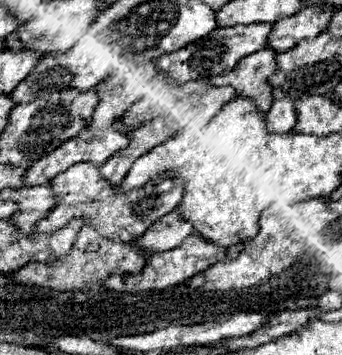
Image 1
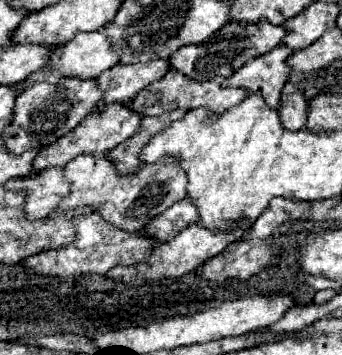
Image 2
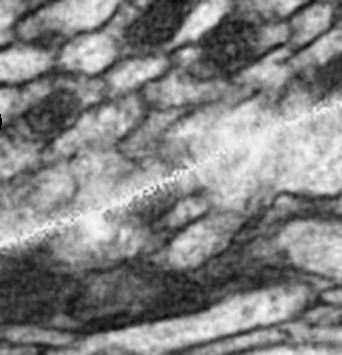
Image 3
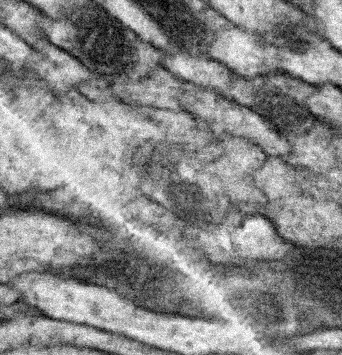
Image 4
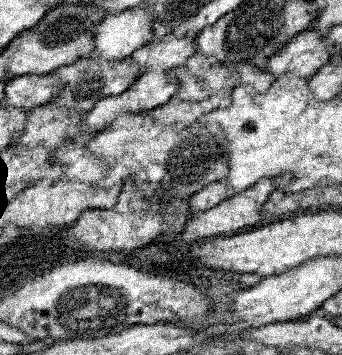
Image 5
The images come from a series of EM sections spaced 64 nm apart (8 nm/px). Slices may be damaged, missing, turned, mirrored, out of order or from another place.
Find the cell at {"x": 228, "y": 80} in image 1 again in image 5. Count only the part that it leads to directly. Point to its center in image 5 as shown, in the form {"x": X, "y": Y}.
{"x": 308, "y": 52}

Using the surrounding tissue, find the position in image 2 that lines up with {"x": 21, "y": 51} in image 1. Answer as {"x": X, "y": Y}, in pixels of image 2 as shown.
{"x": 17, "y": 48}

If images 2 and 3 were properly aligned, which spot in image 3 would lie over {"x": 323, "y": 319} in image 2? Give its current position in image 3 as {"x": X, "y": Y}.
{"x": 328, "y": 317}

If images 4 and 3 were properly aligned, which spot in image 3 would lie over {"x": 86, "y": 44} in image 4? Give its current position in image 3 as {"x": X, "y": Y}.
{"x": 253, "y": 42}

